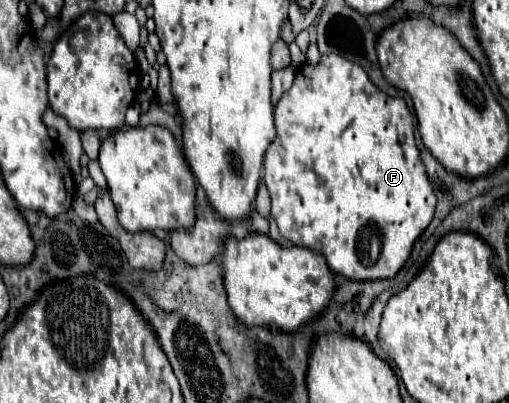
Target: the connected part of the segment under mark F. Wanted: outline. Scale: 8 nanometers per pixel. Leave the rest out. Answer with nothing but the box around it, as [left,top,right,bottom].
[264,54,436,280]

